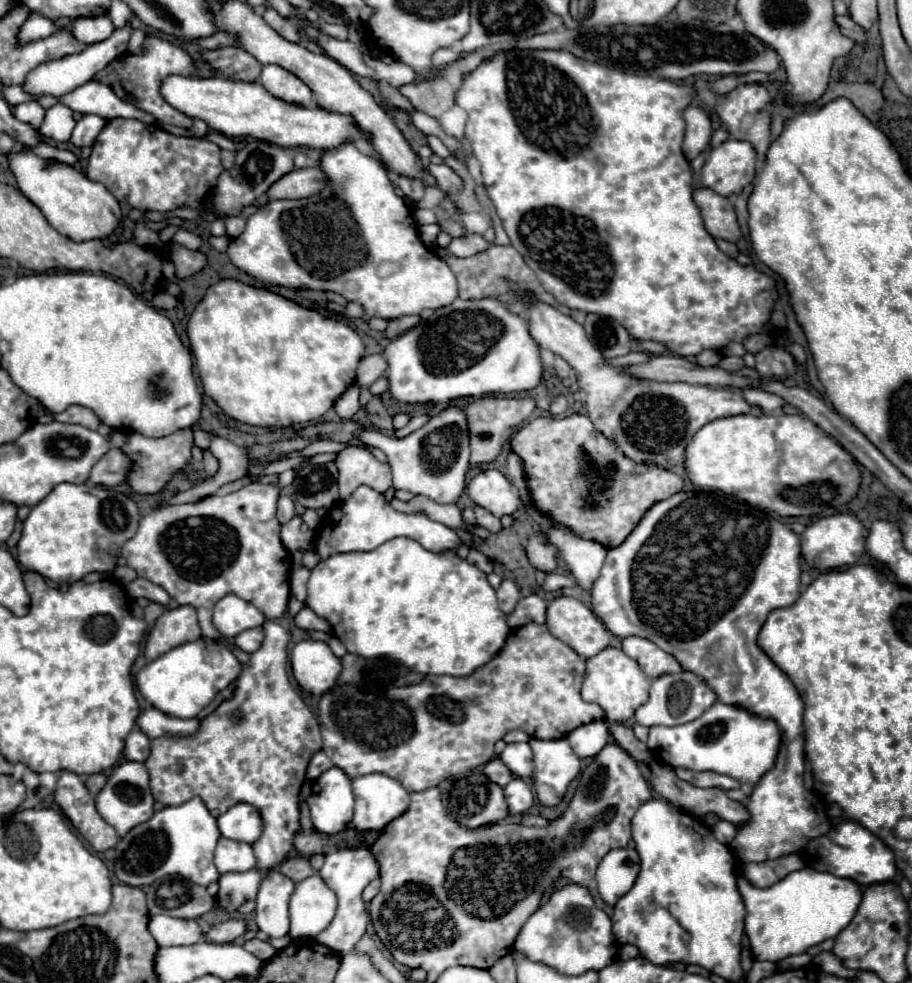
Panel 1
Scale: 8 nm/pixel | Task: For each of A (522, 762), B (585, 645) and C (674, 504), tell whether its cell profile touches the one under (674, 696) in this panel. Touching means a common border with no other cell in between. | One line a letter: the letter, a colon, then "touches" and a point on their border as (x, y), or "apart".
A: apart
B: apart
C: touches (694, 673)

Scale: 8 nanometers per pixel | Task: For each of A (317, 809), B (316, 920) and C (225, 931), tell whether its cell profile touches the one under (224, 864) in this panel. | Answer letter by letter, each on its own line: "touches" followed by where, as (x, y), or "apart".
A: apart
B: apart
C: apart

